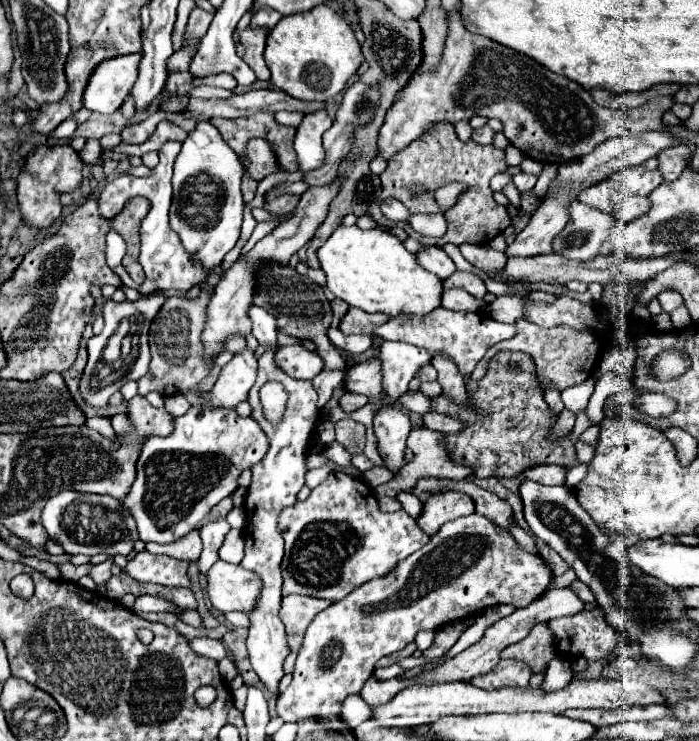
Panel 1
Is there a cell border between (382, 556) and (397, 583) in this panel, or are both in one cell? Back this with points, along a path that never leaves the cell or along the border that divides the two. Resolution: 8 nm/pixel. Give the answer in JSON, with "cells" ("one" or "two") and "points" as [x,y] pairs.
{"cells":"two","points":[[356,590],[357,587],[361,587],[361,585],[373,579],[389,576],[401,561],[408,559],[409,555],[418,551],[422,546]]}

